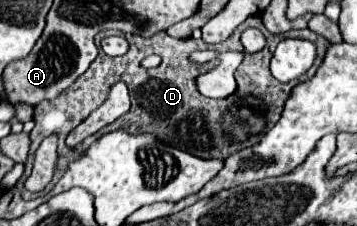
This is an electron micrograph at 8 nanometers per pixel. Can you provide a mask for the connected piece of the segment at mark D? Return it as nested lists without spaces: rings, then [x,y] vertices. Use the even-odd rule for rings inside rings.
[[[251,16],[251,18],[247,18],[234,30],[227,42],[221,42],[221,44],[219,44],[219,50],[217,50],[217,52],[243,50],[243,44],[241,44],[239,36],[249,27],[258,28],[265,34],[267,46],[265,46],[263,50],[255,52],[255,54],[245,54],[241,66],[235,70],[237,90],[235,90],[235,94],[231,94],[231,96],[227,96],[227,98],[223,98],[223,100],[205,98],[205,96],[201,96],[201,94],[197,92],[197,88],[195,88],[195,78],[203,72],[203,68],[201,68],[201,64],[191,62],[191,54],[193,54],[195,50],[209,50],[209,44],[203,42],[203,40],[193,40],[193,38],[177,40],[177,38],[171,38],[167,32],[159,32],[157,36],[151,36],[151,38],[141,38],[141,36],[125,34],[125,38],[127,38],[127,42],[129,42],[129,50],[127,50],[125,56],[109,58],[107,54],[99,52],[99,56],[91,62],[89,70],[87,70],[85,74],[81,74],[81,76],[75,80],[73,86],[65,88],[65,92],[61,92],[61,96],[57,96],[57,98],[53,98],[53,100],[43,100],[41,104],[35,106],[35,118],[33,118],[33,120],[35,120],[35,128],[31,130],[31,150],[29,150],[29,158],[27,158],[27,162],[25,162],[25,174],[23,174],[21,180],[17,182],[17,188],[19,188],[19,192],[23,194],[23,198],[25,198],[25,200],[37,198],[37,194],[27,192],[27,190],[23,188],[23,182],[25,182],[25,178],[31,174],[33,156],[35,156],[35,150],[39,148],[41,140],[47,138],[47,136],[51,136],[51,134],[57,134],[57,136],[61,138],[61,146],[63,146],[63,148],[69,148],[69,146],[65,146],[67,134],[69,134],[75,126],[79,126],[79,124],[103,102],[103,98],[107,96],[111,84],[115,84],[115,82],[119,82],[119,80],[123,80],[123,82],[129,86],[129,92],[131,92],[131,110],[129,110],[125,116],[121,116],[115,124],[99,130],[97,134],[93,134],[93,136],[89,136],[87,140],[83,140],[77,148],[73,148],[73,160],[81,158],[83,152],[85,152],[85,148],[89,148],[89,144],[93,144],[93,142],[99,140],[105,132],[111,132],[111,130],[125,130],[125,132],[129,132],[129,134],[151,134],[151,136],[157,136],[157,140],[161,140],[163,144],[169,144],[169,146],[173,146],[173,148],[181,148],[181,150],[185,150],[185,152],[189,152],[189,154],[193,154],[193,156],[199,156],[199,158],[219,158],[219,160],[225,160],[227,156],[231,156],[231,154],[235,154],[235,152],[239,152],[239,150],[243,150],[243,148],[247,148],[247,146],[257,144],[257,142],[263,138],[263,134],[267,134],[267,132],[275,126],[275,122],[279,120],[281,110],[283,110],[283,104],[285,104],[285,100],[289,98],[291,88],[295,86],[295,82],[291,82],[291,84],[281,84],[281,82],[275,80],[275,78],[271,76],[271,72],[269,72],[269,60],[271,60],[271,54],[273,54],[275,46],[279,44],[279,40],[281,40],[281,38],[287,38],[287,36],[307,38],[309,42],[313,42],[313,44],[317,46],[317,60],[315,60],[315,64],[319,64],[319,62],[323,60],[323,54],[325,54],[325,50],[329,48],[329,42],[327,42],[325,38],[317,36],[315,32],[311,32],[309,28],[305,28],[305,30],[289,30],[289,32],[283,34],[283,36],[281,36],[281,34],[271,34],[271,32],[267,32],[268,30],[264,27],[261,16]],[[149,54],[161,56],[161,64],[159,64],[157,68],[143,68],[143,66],[141,66],[141,60],[143,60],[145,56],[149,56]]]

